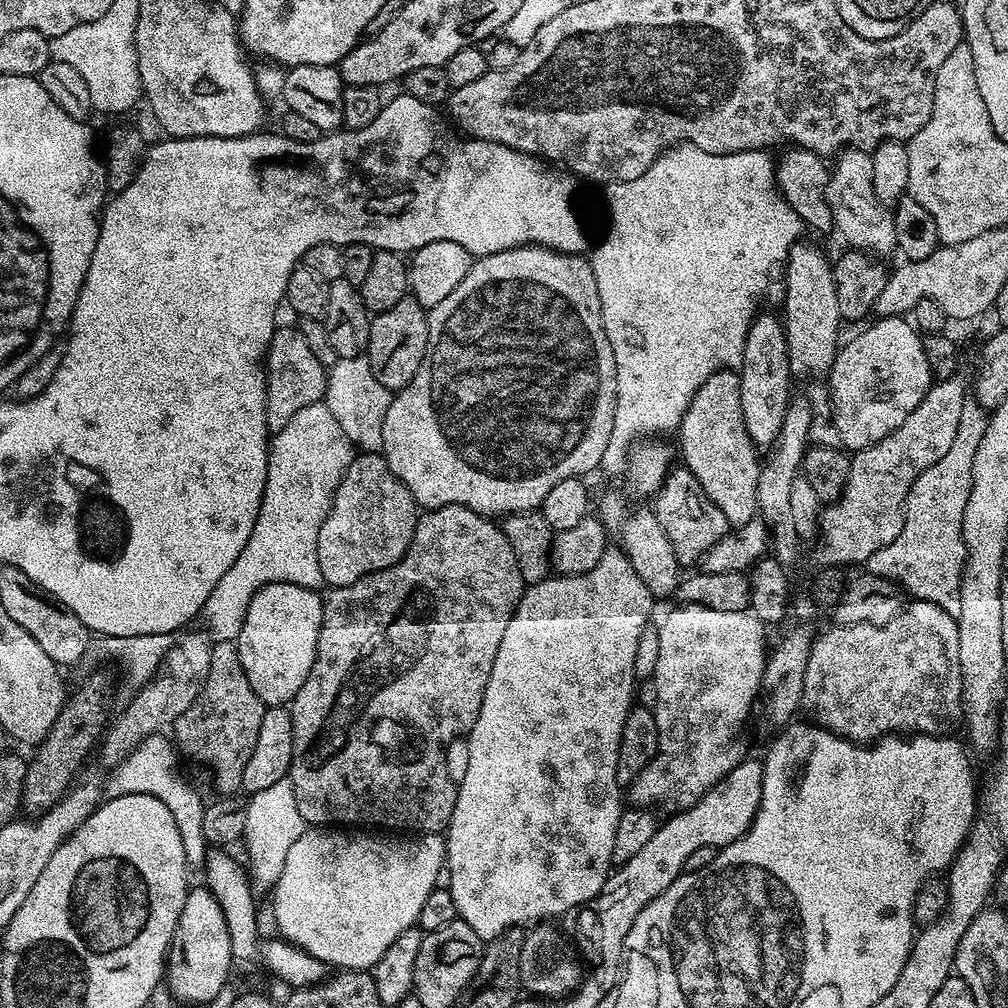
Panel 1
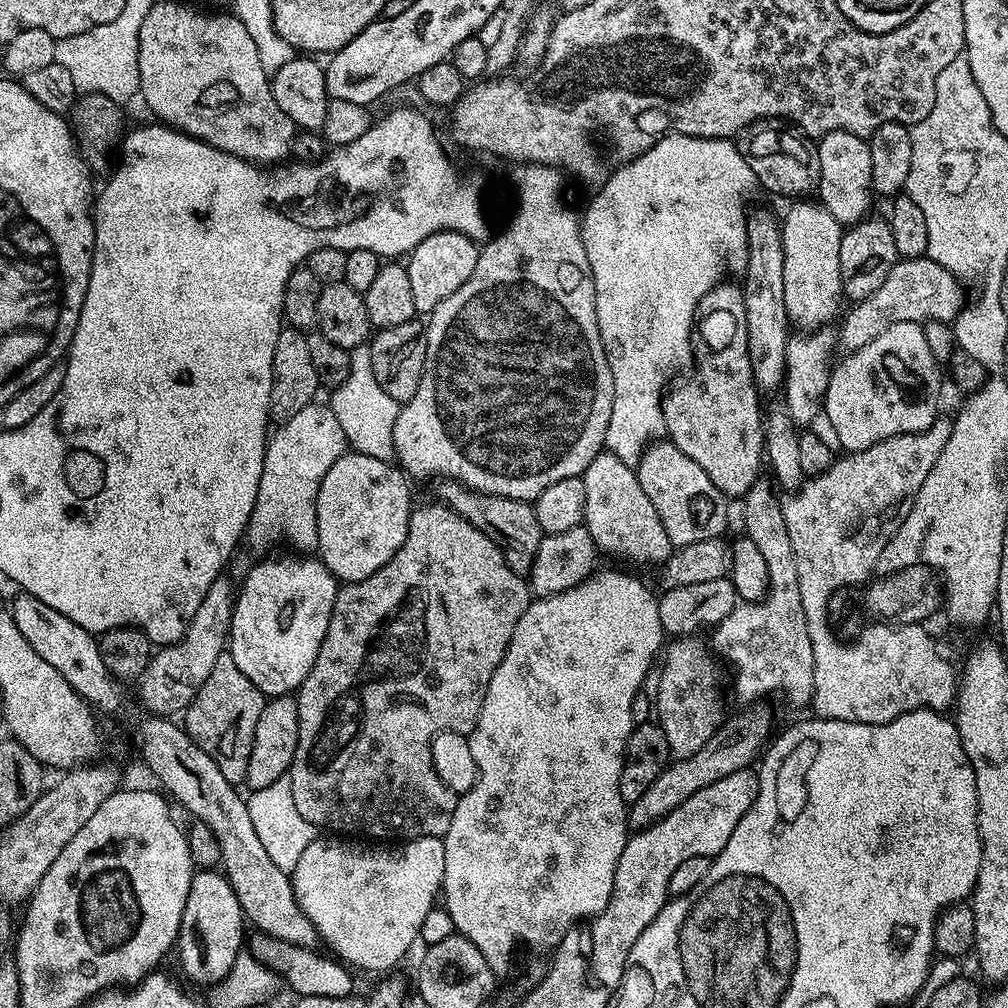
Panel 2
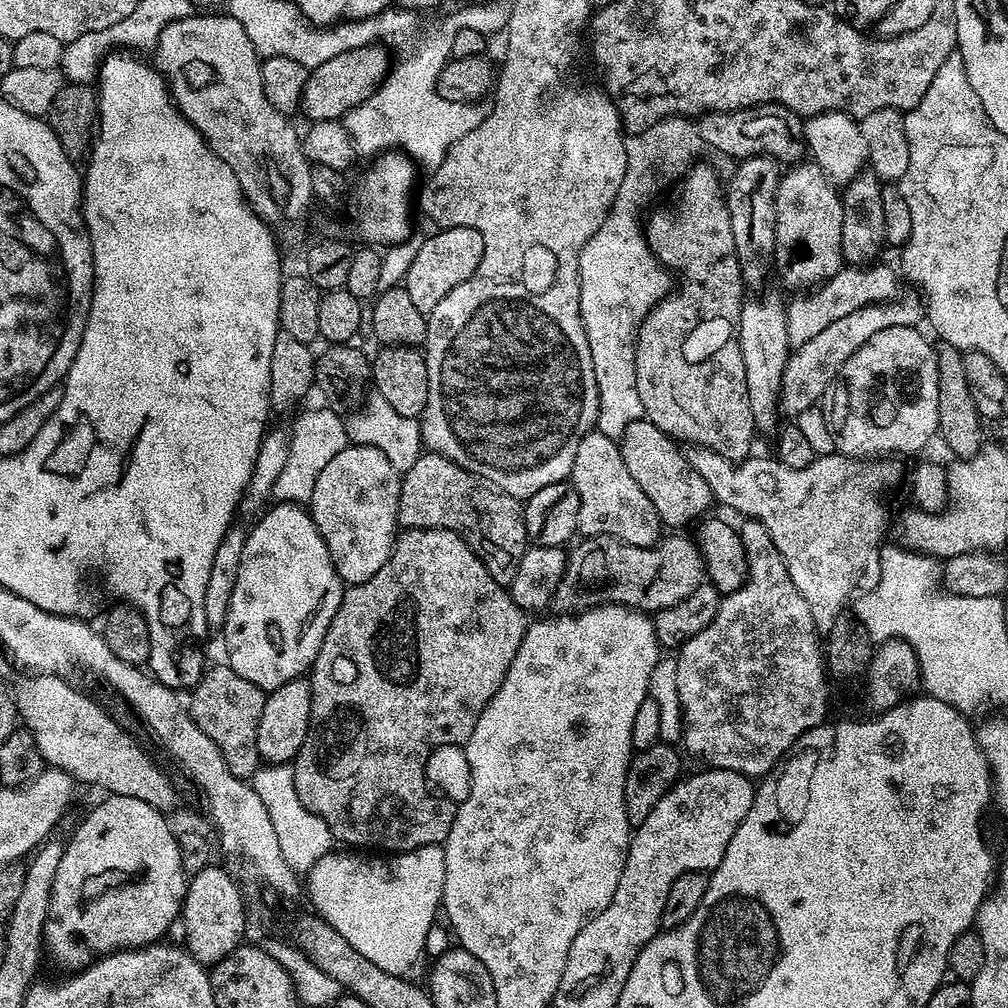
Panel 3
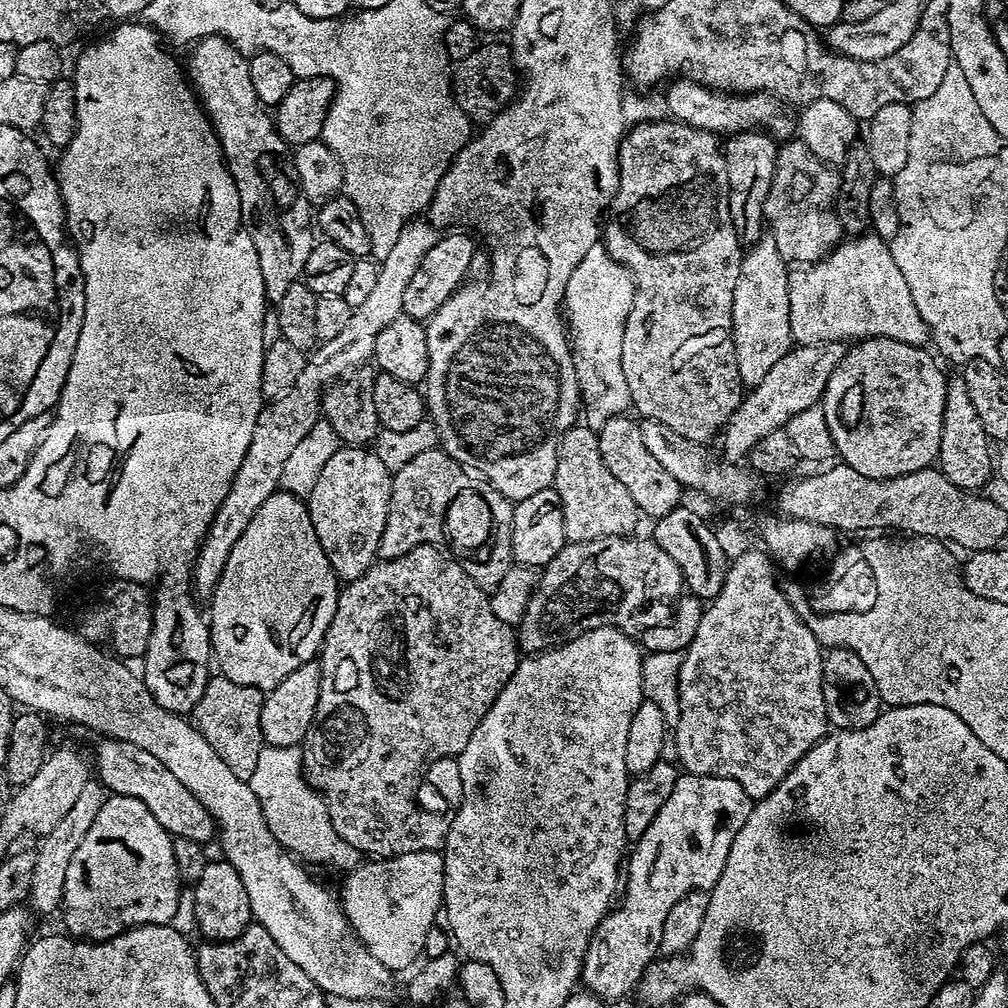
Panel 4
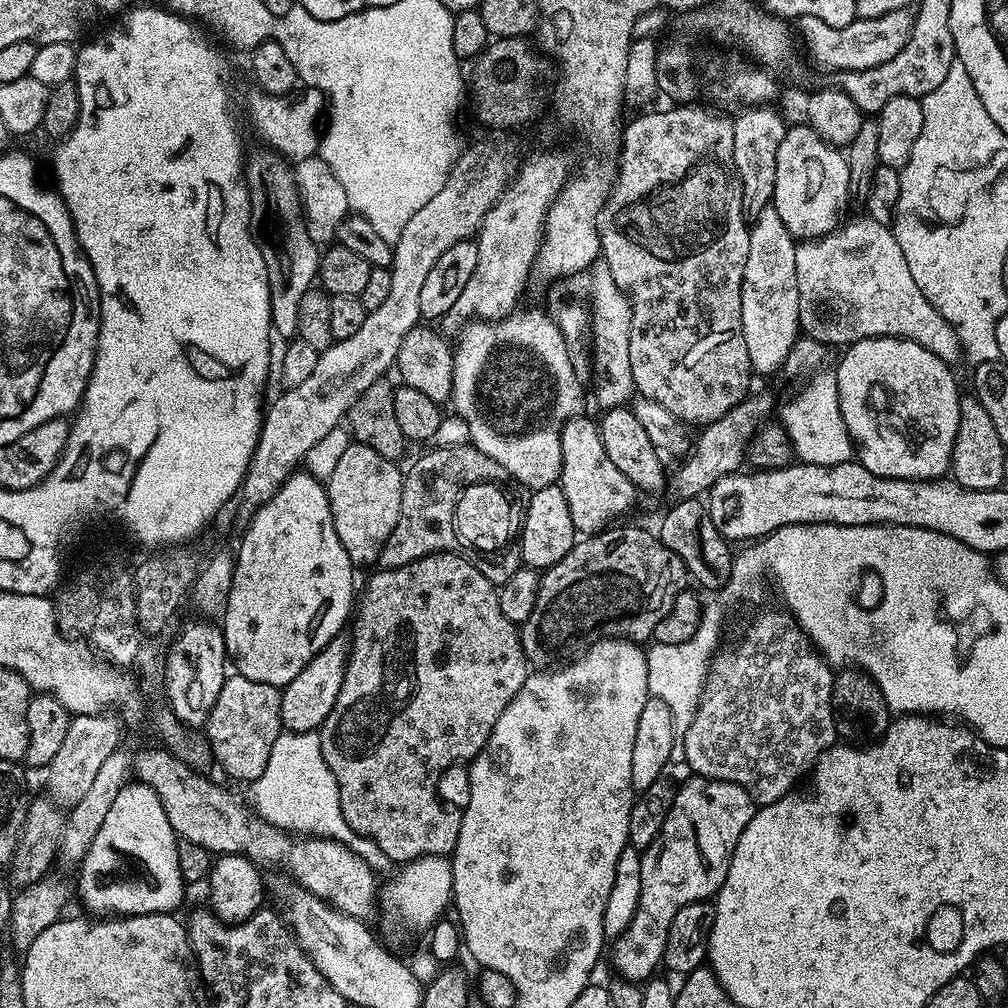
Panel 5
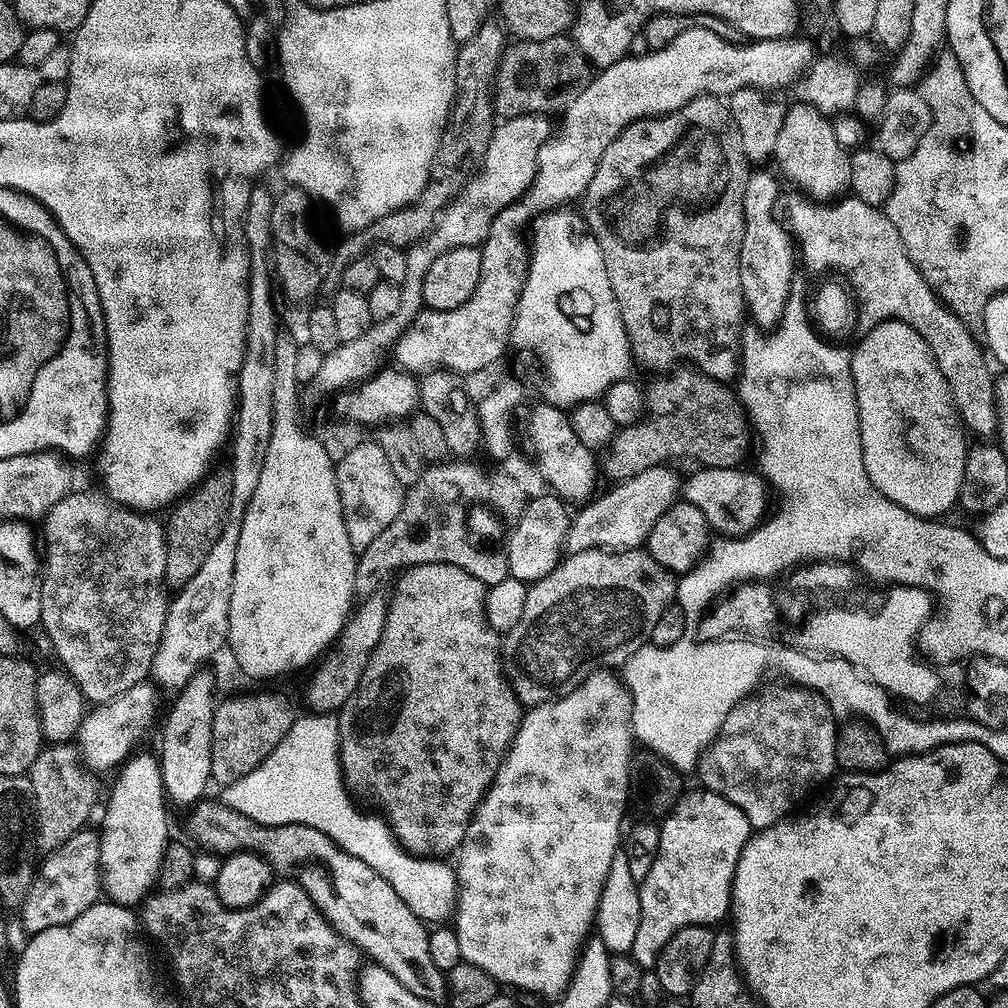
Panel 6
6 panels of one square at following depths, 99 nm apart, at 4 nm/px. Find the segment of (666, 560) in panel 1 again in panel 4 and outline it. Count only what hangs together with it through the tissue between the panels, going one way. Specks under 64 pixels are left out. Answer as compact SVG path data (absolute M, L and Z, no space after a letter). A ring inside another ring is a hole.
M573 426L560 443L560 462L556 467L556 492L560 496L564 510L564 525L566 526L566 541L577 544L583 540L606 538L607 536L631 536L637 530L642 513L639 505L630 496L626 488L614 476L610 466L606 464L600 449L600 437L587 426Z

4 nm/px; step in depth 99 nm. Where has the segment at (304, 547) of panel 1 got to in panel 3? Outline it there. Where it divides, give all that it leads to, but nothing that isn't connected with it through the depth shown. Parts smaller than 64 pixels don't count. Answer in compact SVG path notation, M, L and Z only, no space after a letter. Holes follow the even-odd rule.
M327 406L319 407L302 413L297 418L296 425L290 428L286 466L282 466L282 474L278 474L278 480L274 482L272 490L272 496L277 501L307 505L314 494L314 482L318 482L318 474L322 474L326 462L330 462L334 454L347 448L350 443L345 428L345 417Z

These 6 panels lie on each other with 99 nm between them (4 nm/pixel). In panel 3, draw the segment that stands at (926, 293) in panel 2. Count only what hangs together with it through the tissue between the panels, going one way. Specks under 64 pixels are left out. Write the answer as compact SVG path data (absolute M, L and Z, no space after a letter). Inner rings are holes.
M915 291L897 295L896 299L886 304L871 304L862 310L854 310L854 314L846 314L846 318L838 318L838 322L826 326L815 338L810 338L802 347L795 349L789 355L780 387L779 411L788 415L788 418L801 416L807 408L817 407L820 399L828 392L832 383L837 383L838 377L843 373L844 364L874 334L891 328L915 328L923 325L926 320L926 305Z

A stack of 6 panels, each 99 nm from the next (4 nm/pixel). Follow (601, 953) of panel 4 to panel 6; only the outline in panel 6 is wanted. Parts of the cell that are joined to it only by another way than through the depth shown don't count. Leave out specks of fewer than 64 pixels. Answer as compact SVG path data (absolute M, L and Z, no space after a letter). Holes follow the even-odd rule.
M703 786L685 791L660 824L660 845L650 874L639 881L641 922L630 955L645 970L655 969L660 951L678 930L691 924L716 926L729 915L732 879L753 828L734 802Z

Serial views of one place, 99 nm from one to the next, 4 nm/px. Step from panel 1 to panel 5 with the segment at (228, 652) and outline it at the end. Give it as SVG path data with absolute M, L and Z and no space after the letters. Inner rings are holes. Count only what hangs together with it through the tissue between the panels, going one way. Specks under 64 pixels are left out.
M239 674L225 675L220 682L218 698L214 698L212 709L208 712L206 725L206 739L210 749L210 756L213 761L220 763L220 768L232 780L248 780L254 782L266 770L268 755L272 749L273 742L278 735L278 717L280 715L280 694L281 689L254 682L250 678Z

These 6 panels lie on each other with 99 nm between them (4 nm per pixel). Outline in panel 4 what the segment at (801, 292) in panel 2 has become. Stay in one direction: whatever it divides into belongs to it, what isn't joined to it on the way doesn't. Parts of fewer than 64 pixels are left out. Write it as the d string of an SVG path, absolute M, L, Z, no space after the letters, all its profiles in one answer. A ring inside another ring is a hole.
M793 138L779 145L770 194L764 203L764 219L785 262L796 266L815 264L841 243L842 229L836 217L839 190L837 169L820 160L803 140Z

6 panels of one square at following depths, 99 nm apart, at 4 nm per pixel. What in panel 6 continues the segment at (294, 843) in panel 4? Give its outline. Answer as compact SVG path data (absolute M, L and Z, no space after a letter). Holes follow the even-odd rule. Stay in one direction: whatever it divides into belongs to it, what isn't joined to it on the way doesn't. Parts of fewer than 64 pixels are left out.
M332 714L297 715L286 738L250 774L223 789L223 803L246 814L259 824L305 824L337 834L344 828L344 812L340 808L324 808L320 800L344 804L350 793L340 770L340 722Z

